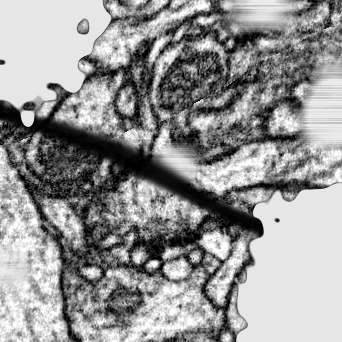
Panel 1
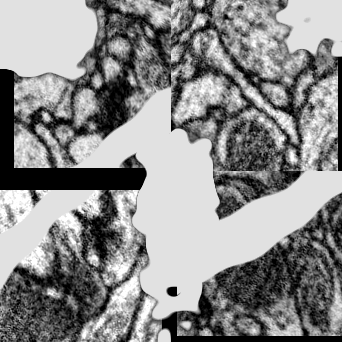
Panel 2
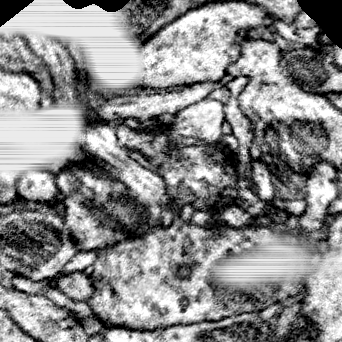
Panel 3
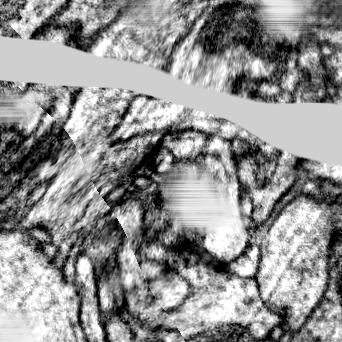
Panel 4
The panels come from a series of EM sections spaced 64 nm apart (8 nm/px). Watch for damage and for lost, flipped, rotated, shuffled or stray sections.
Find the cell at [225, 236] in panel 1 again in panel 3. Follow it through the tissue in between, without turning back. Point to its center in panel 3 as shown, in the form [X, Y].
[198, 123]

